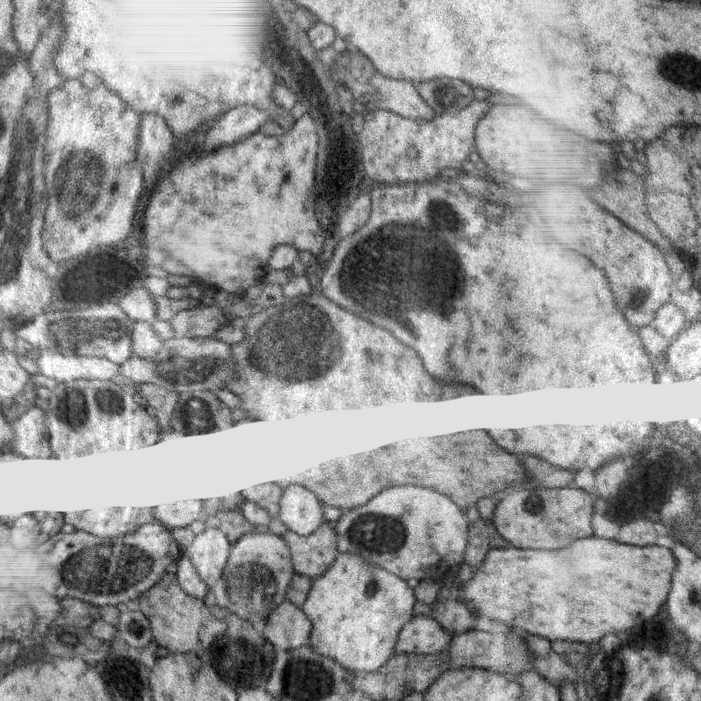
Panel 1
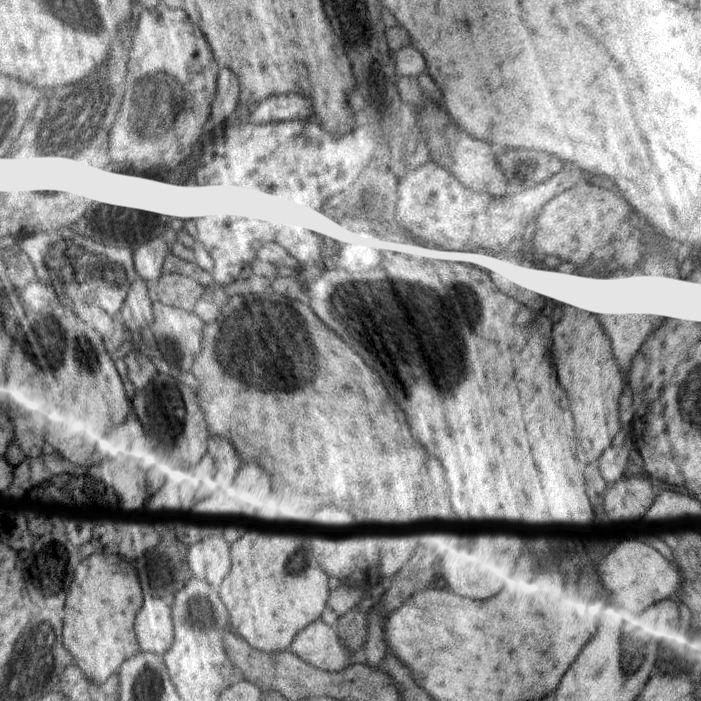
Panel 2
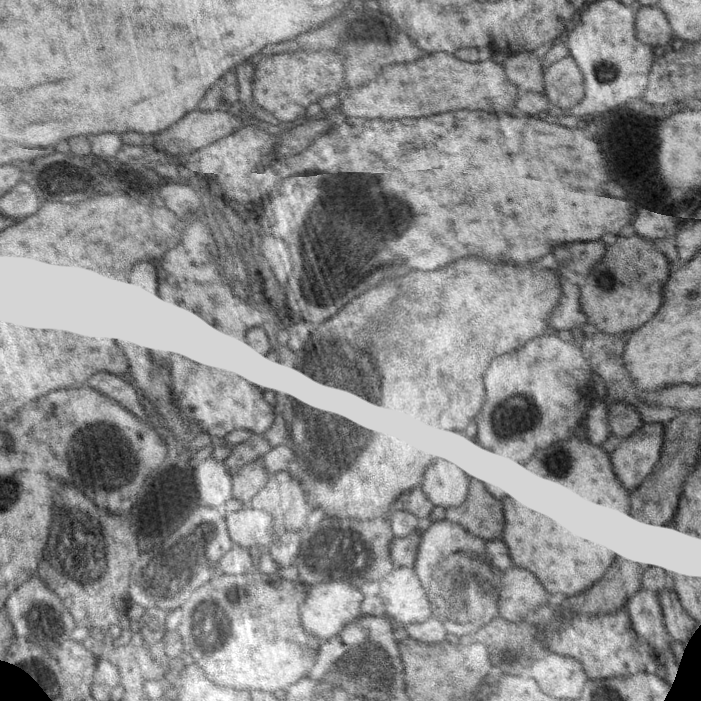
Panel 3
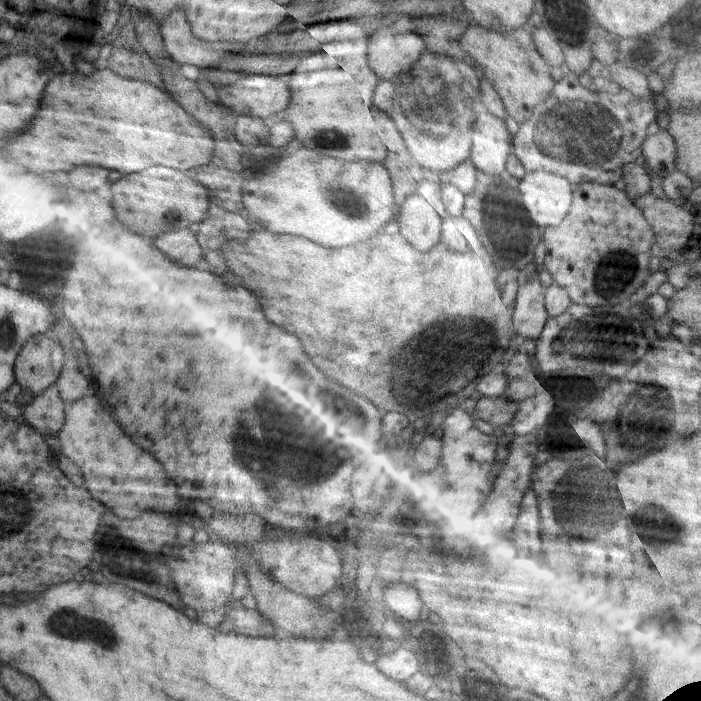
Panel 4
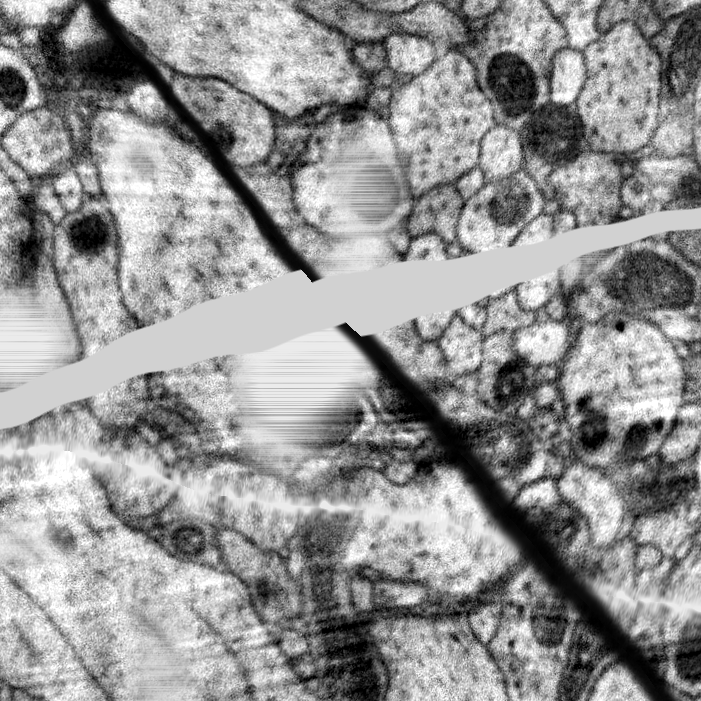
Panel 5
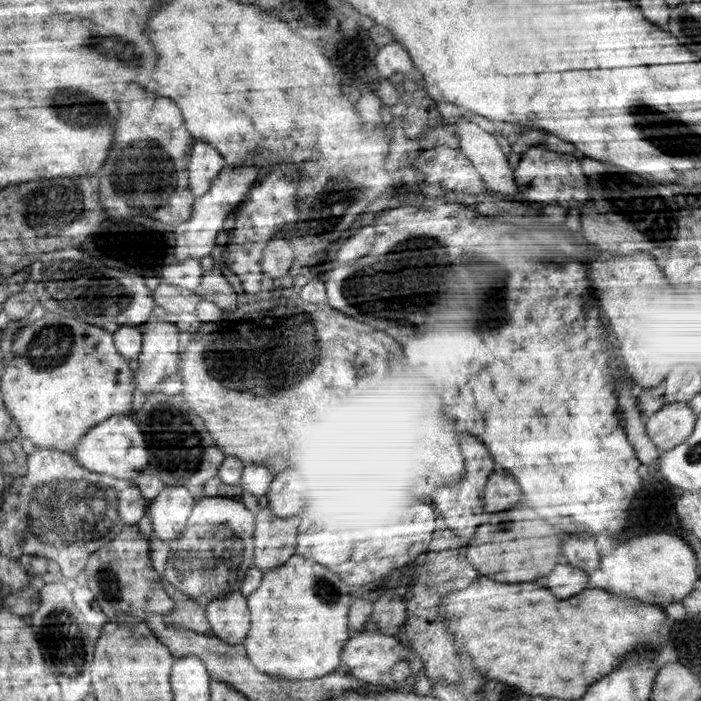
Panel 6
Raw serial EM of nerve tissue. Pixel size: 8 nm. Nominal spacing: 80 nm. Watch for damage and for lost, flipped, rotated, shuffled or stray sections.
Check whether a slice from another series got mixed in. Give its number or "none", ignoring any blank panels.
none

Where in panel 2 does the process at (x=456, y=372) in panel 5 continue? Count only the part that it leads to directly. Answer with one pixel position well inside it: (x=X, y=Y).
(x=229, y=464)

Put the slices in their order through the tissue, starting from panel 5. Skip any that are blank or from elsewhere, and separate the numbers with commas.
5, 1, 2, 3, 4, 6

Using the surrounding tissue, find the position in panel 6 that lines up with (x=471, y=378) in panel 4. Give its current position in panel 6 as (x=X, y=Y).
(x=240, y=330)

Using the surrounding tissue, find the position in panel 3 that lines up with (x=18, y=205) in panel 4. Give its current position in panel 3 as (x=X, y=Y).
(x=689, y=157)

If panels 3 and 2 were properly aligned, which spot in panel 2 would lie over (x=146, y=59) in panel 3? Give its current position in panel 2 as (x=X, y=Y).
(x=527, y=69)

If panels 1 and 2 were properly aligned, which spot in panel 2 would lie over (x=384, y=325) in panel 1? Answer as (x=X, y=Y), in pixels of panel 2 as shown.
(x=377, y=373)

